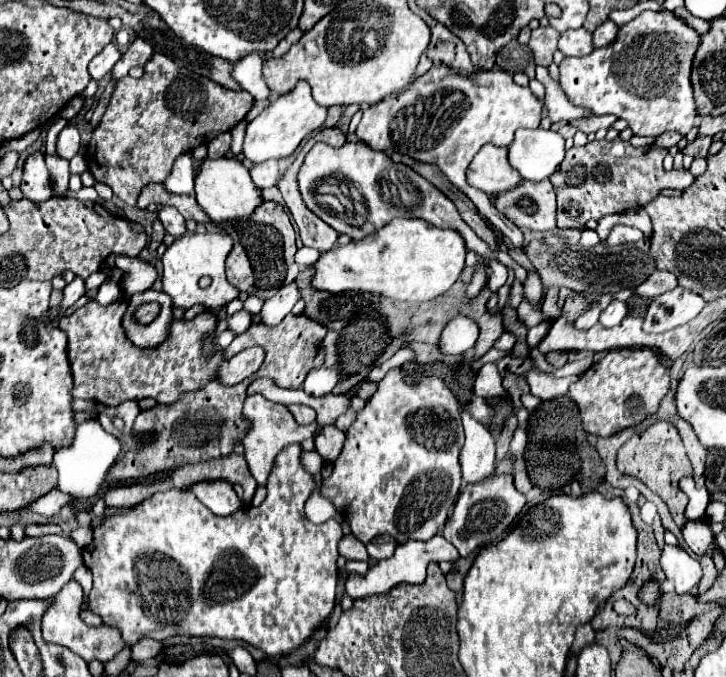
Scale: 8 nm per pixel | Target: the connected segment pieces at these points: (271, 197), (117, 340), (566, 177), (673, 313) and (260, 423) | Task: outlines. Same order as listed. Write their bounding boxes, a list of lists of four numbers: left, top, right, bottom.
[[262,186,291,217],[58,299,264,407],[550,141,707,229],[644,285,706,333],[242,395,316,485]]

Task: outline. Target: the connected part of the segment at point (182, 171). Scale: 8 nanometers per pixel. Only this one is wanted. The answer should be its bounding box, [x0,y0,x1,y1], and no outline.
[164,153,194,195]

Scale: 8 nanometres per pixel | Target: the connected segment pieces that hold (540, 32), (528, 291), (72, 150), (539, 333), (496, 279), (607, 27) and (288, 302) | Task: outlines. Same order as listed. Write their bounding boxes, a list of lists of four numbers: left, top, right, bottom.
[[528,27,560,67],[523,272,542,308],[56,125,80,159],[527,320,552,347],[488,261,508,293],[594,21,618,47],[260,283,300,325]]

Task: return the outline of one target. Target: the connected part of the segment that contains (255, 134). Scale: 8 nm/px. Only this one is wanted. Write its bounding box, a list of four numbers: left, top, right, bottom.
[242,81,326,163]

